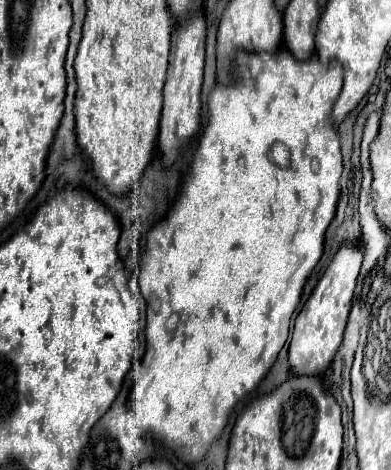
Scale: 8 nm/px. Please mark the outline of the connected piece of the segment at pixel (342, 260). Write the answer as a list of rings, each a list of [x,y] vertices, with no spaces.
[[[343,243],[333,261],[329,263],[325,275],[319,279],[309,301],[303,305],[301,313],[295,319],[295,329],[289,345],[289,365],[295,375],[321,375],[331,365],[335,353],[341,347],[343,331],[351,311],[353,289],[357,273],[361,269],[363,251],[357,243]]]

